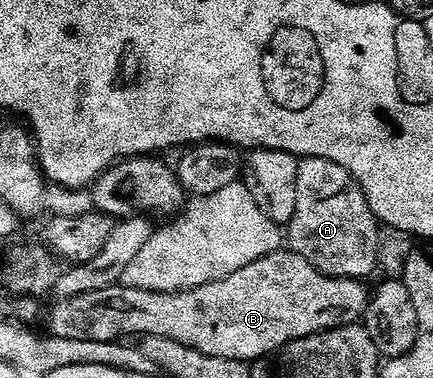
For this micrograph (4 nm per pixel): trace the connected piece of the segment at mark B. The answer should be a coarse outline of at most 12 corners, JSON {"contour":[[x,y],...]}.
{"contour":[[290,250],[192,292],[60,299],[46,331],[259,362],[360,323],[362,279]]}

